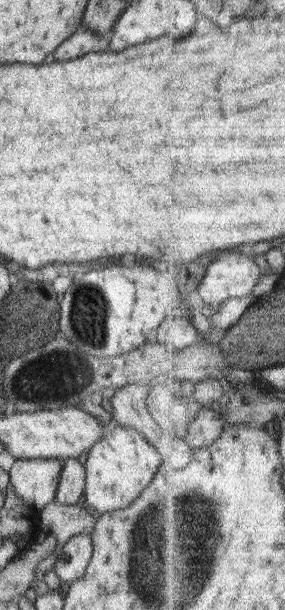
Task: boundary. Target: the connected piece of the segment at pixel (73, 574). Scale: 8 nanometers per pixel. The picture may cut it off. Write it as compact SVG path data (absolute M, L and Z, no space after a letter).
M88 533L72 536L59 550L55 572L61 581L72 583L79 580L92 559L92 537Z

